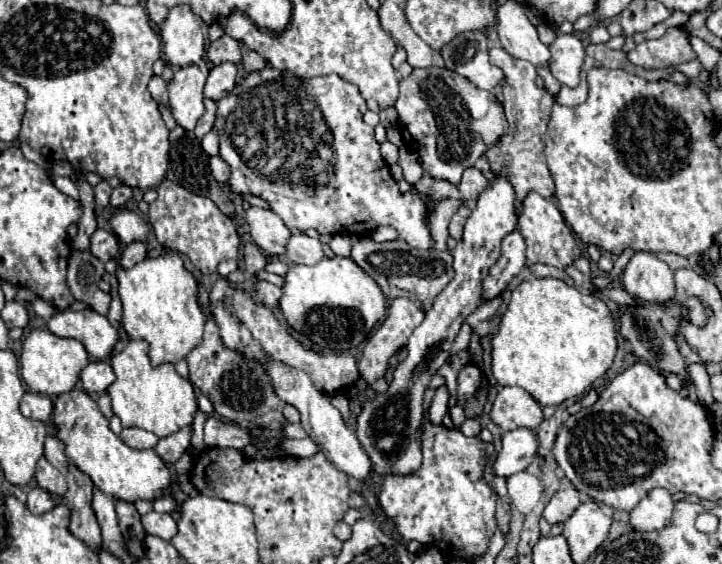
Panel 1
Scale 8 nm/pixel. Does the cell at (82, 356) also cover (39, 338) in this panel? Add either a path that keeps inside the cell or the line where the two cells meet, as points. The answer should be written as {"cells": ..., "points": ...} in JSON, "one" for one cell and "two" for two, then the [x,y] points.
{"cells":"one","points":[[68,349],[59,351]]}

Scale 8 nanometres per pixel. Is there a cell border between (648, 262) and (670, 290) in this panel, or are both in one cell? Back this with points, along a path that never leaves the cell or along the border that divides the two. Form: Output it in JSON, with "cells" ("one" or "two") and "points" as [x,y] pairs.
{"cells":"one","points":[[656,282]]}

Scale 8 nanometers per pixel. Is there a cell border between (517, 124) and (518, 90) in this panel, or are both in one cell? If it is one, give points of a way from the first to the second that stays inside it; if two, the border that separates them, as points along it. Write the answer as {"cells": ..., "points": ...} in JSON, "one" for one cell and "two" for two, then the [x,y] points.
{"cells":"one","points":[[527,119]]}

